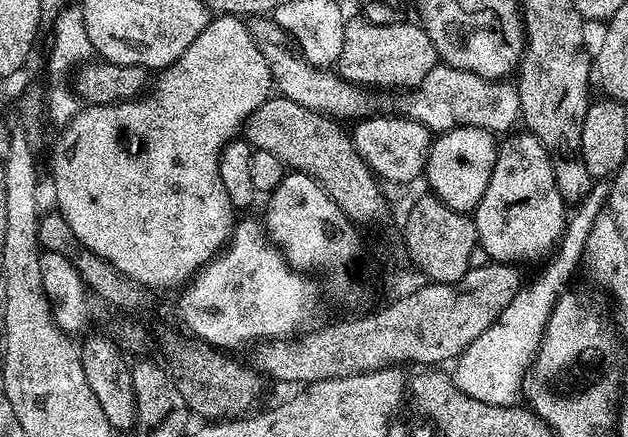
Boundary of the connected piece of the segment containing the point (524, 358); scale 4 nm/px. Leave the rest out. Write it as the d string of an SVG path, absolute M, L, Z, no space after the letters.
M594 180L591 189L576 204L575 213L570 214L554 250L556 253L553 261L549 262L535 279L522 284L519 292L499 314L496 321L458 356L454 364L456 367L453 380L459 391L471 396L473 400L496 407L512 407L518 404L522 379L527 368L533 363L533 355L541 343L550 313L557 303L558 296L568 288L569 279L583 261L587 239L602 209L608 204L611 188L610 180Z

